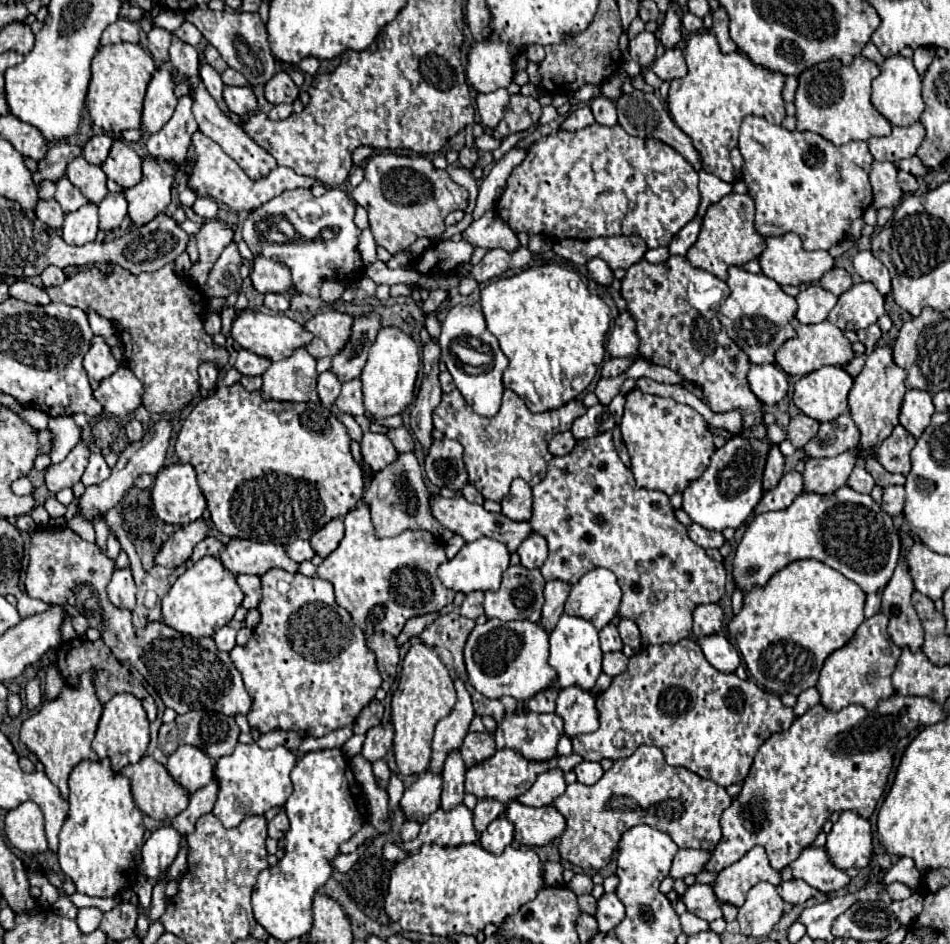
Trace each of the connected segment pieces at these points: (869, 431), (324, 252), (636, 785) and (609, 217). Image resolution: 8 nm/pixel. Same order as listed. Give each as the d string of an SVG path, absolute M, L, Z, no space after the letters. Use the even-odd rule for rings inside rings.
M885 344L869 354L861 374L855 378L853 388L849 392L849 410L853 420L857 422L857 428L861 430L859 448L863 452L873 454L873 446L877 446L877 442L883 442L893 432L893 426L899 424L899 412L903 396L907 392L905 380L907 372L893 362L893 346Z
M307 188L285 190L285 194L271 198L269 202L265 202L265 206L259 206L257 210L253 210L247 216L247 220L243 224L243 240L249 244L253 254L265 254L267 258L285 262L291 268L295 288L311 298L317 298L319 284L323 280L339 278L343 282L355 282L363 274L361 262L357 262L357 238L359 238L361 230L355 226L353 216L355 216L355 204L339 188L327 190L321 198L315 198ZM275 214L285 216L295 226L295 230L301 238L299 244L271 244L261 236L259 224L267 216L275 216ZM325 228L337 230L331 240L321 238L321 232Z
M639 746L633 756L617 760L613 768L607 770L597 784L593 786L585 786L579 782L569 784L567 790L557 798L555 806L567 820L567 828L561 834L559 854L563 860L571 862L573 866L597 872L611 860L611 854L617 848L617 838L621 838L625 830L637 824L647 824L651 828L667 832L679 848L713 850L723 838L719 820L727 806L725 798L727 792L721 786L717 786L713 780L703 780L701 776L689 772L687 768L669 766L663 758L663 752L657 746Z
M591 124L583 130L577 130L577 132L567 132L567 130L557 130L553 134L549 134L547 138L541 138L539 142L533 144L533 148L529 148L529 154L527 158L513 168L511 176L507 178L507 186L505 186L505 192L503 196L499 198L497 202L497 214L507 222L507 226L515 232L527 232L527 234L543 234L551 240L565 240L565 238L577 238L577 240L591 240L591 238L599 238L599 236L619 236L619 234L637 234L645 240L645 244L649 248L659 248L659 246L669 246L669 242L673 240L673 236L689 222L697 216L697 208L701 204L701 196L699 196L699 190L697 190L697 184L699 184L699 176L697 176L697 170L681 156L677 154L677 150L673 150L671 146L659 142L659 140L653 140L653 138L635 138L635 136L629 136L619 124L613 126L613 128L607 128L607 126L601 126L601 124Z

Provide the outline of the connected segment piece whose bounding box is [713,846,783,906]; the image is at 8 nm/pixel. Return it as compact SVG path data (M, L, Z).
M755 846L739 862L719 872L719 878L713 884L713 890L721 902L741 906L745 902L749 888L753 888L763 880L777 886L783 878L781 878L781 872L769 864L765 848Z

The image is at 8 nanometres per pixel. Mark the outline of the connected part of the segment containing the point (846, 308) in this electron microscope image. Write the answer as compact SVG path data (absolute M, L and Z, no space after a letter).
M871 282L853 284L839 296L839 302L829 312L829 322L841 330L861 330L877 322L885 314L885 298Z

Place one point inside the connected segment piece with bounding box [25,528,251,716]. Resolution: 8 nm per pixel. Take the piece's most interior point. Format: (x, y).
(188, 673)

